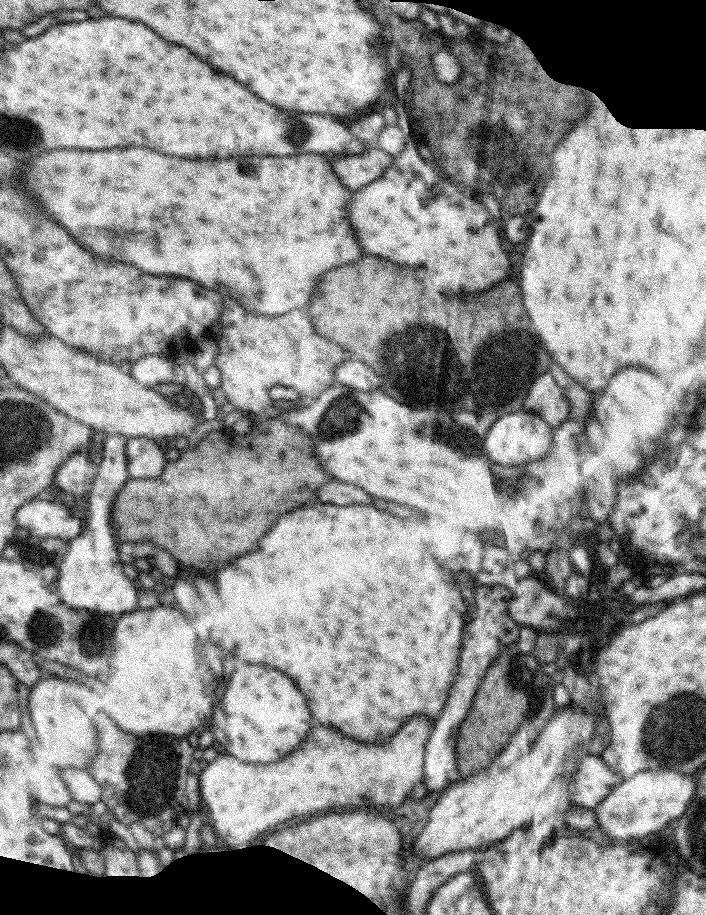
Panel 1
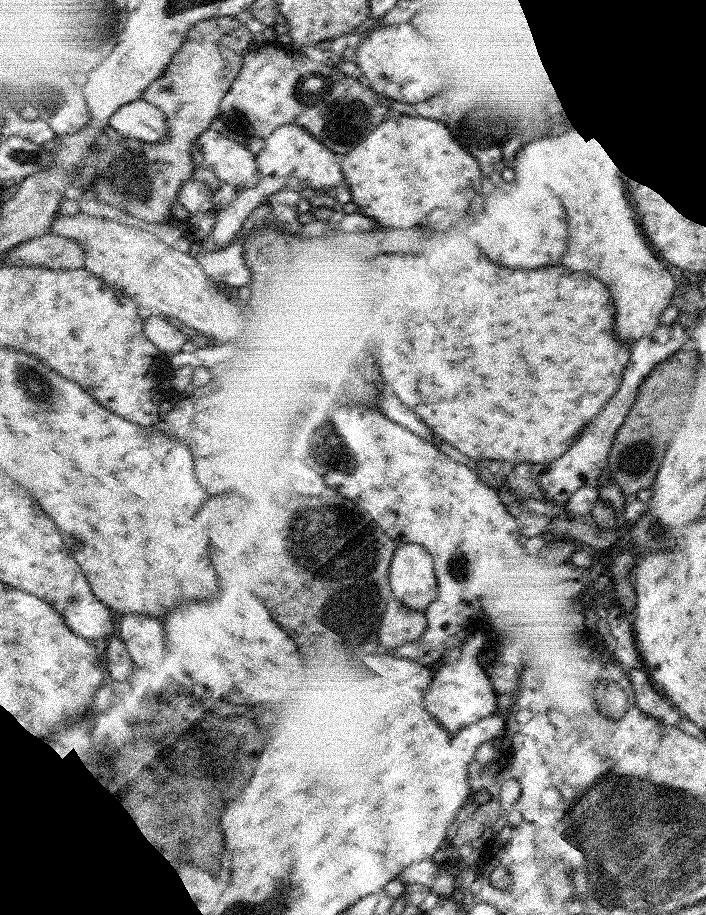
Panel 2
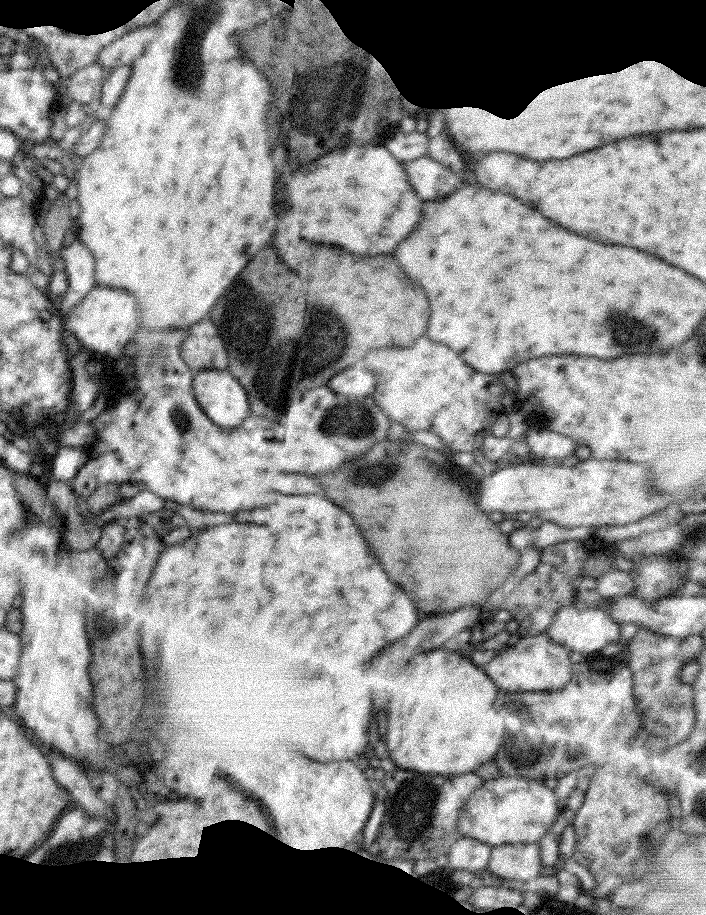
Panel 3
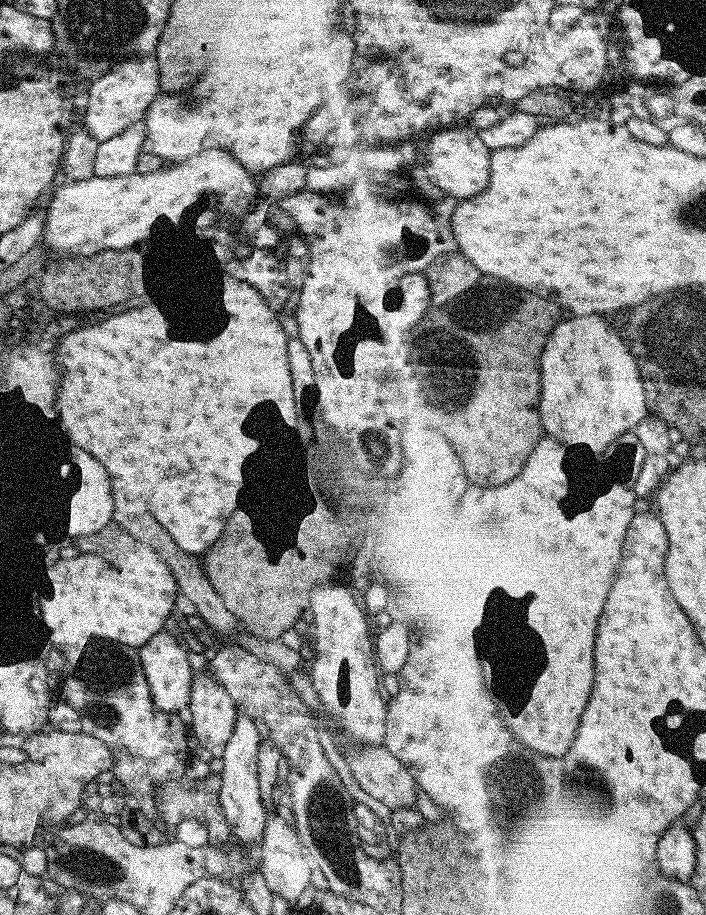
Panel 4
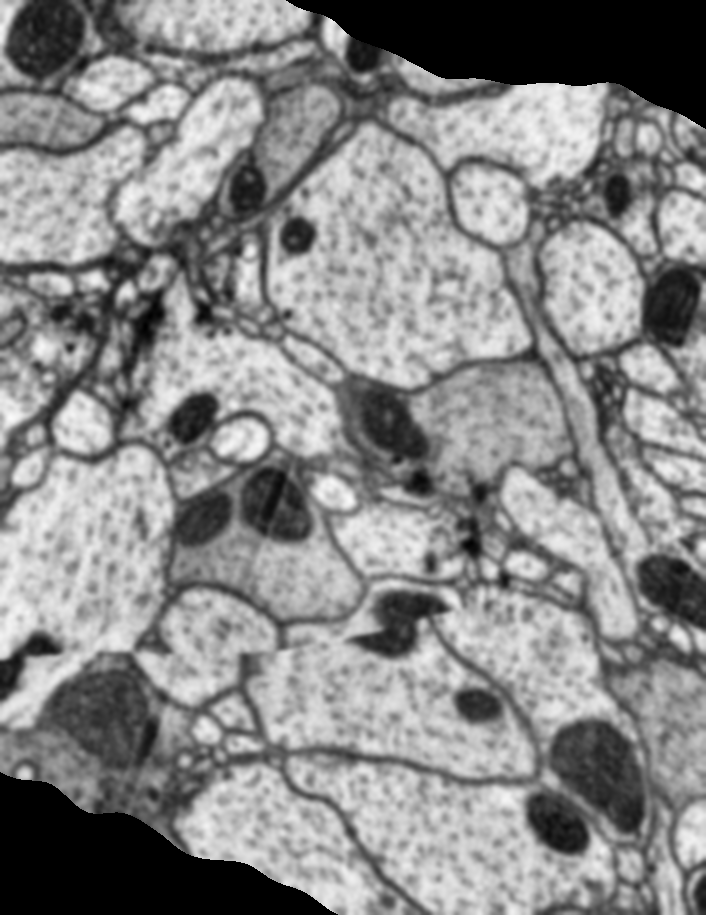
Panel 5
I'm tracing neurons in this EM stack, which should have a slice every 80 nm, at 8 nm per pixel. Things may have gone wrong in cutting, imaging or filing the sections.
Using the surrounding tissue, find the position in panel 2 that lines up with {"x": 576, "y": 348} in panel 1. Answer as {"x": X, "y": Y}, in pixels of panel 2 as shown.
{"x": 396, "y": 700}

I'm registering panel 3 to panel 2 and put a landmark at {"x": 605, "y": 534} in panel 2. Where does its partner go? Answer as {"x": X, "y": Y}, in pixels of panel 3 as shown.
{"x": 75, "y": 530}

